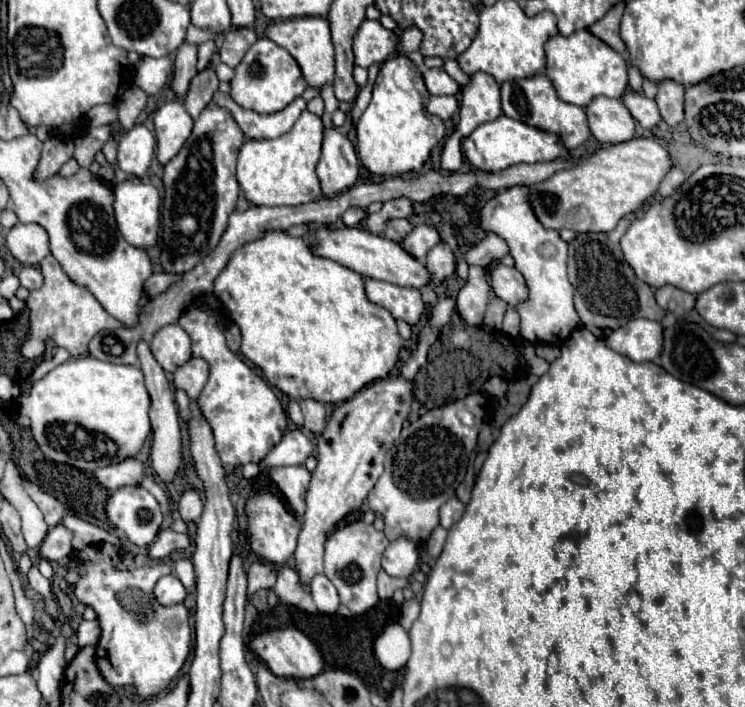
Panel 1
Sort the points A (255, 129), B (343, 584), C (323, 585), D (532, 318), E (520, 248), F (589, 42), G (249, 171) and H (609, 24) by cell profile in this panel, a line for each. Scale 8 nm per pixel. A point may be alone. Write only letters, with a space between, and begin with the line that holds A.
A
B
C
D E
F
G
H

